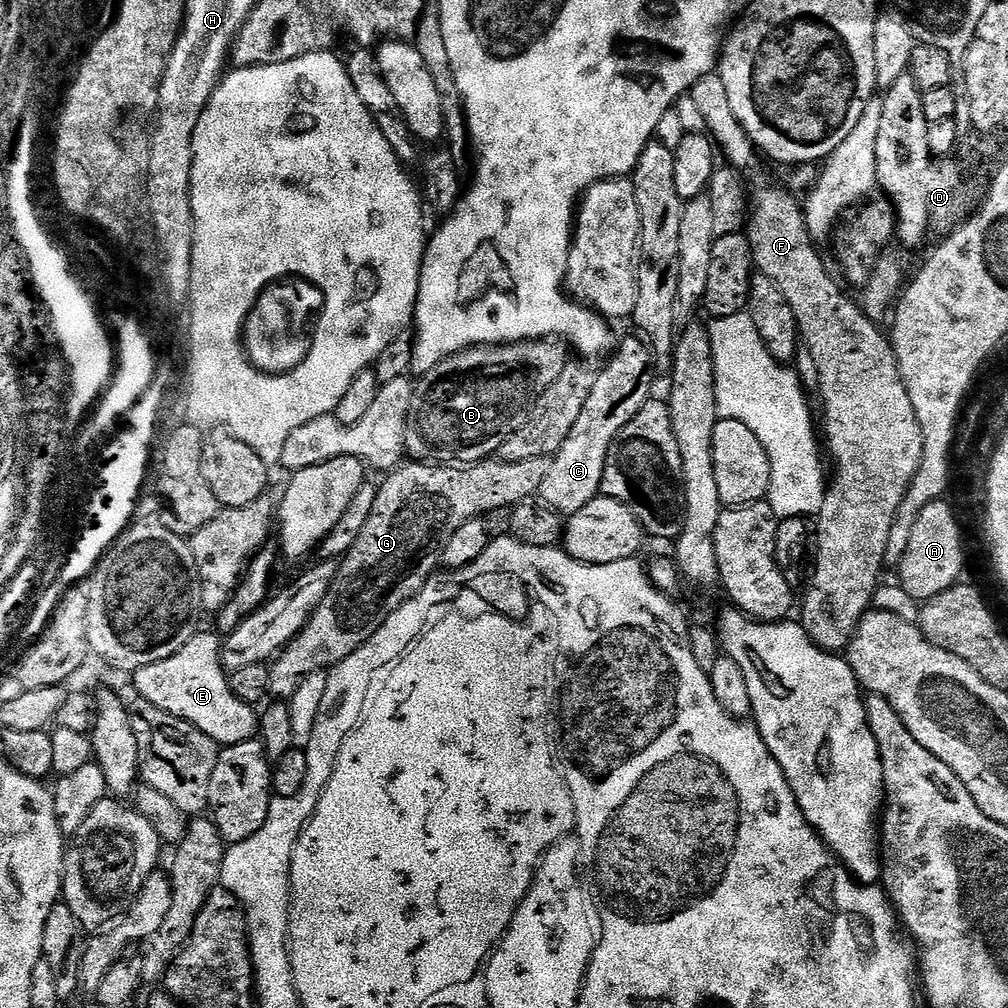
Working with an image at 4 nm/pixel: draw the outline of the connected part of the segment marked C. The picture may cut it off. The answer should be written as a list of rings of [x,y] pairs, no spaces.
[[[647,343],[624,344],[611,353],[608,365],[599,369],[590,394],[586,394],[586,406],[582,406],[582,414],[574,422],[574,428],[556,455],[551,457],[546,476],[538,491],[538,500],[543,507],[560,513],[561,517],[573,516],[582,506],[595,500],[600,495],[602,474],[606,466],[606,458],[614,438],[642,410],[642,406],[650,399],[648,392],[648,367],[653,367],[654,357]]]

